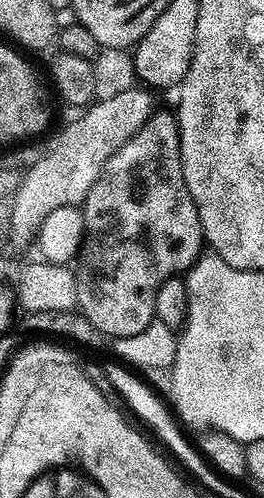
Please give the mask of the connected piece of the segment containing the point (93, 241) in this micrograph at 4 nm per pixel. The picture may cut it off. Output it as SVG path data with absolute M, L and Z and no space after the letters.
M152 112L143 122L143 126L132 134L122 146L120 146L107 162L103 164L103 169L99 172L99 177L91 184L91 190L87 193L87 198L83 200L81 206L82 214L82 244L78 247L77 260L73 265L75 274L75 304L78 312L82 313L97 331L101 331L108 338L128 337L137 335L137 331L145 331L155 320L155 300L157 299L157 287L165 283L165 279L178 277L186 274L187 270L199 260L205 249L203 239L203 228L201 219L197 215L197 207L193 203L193 195L189 195L189 187L185 183L185 175L181 167L181 147L179 146L179 123L174 112L158 113Z

